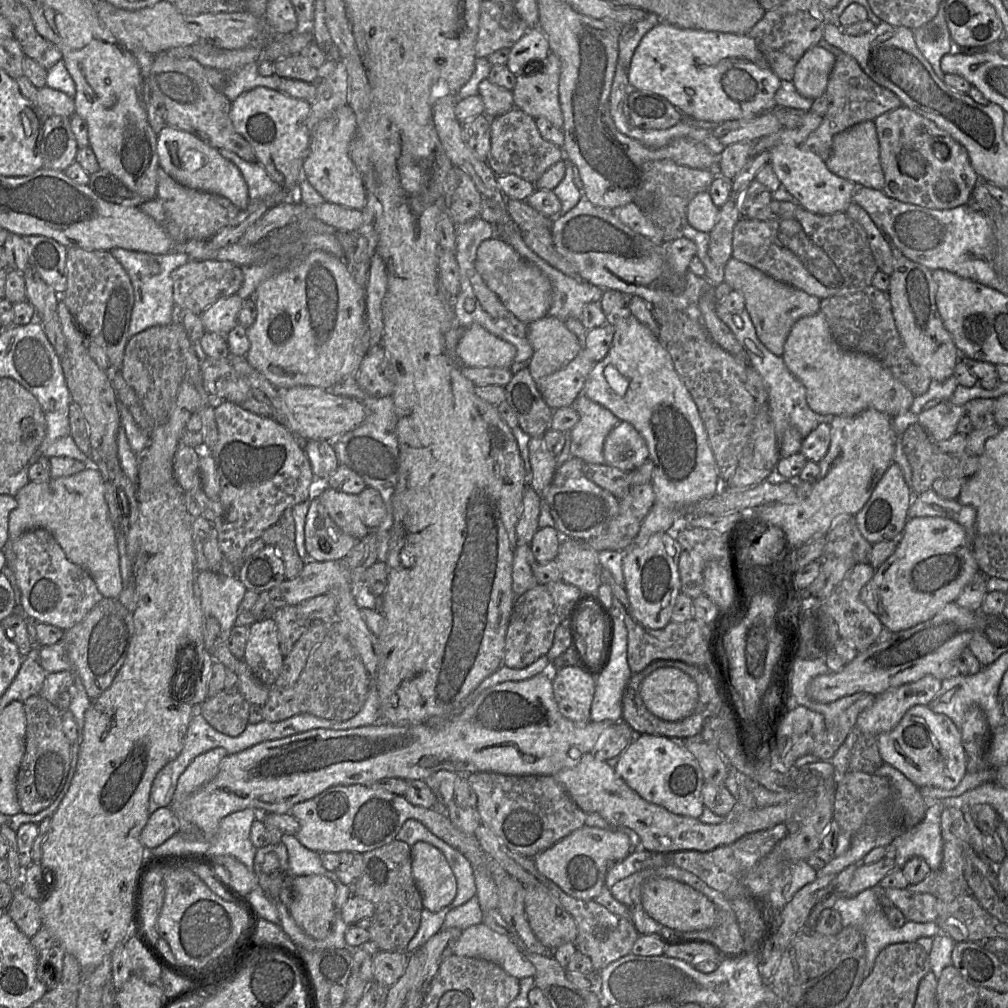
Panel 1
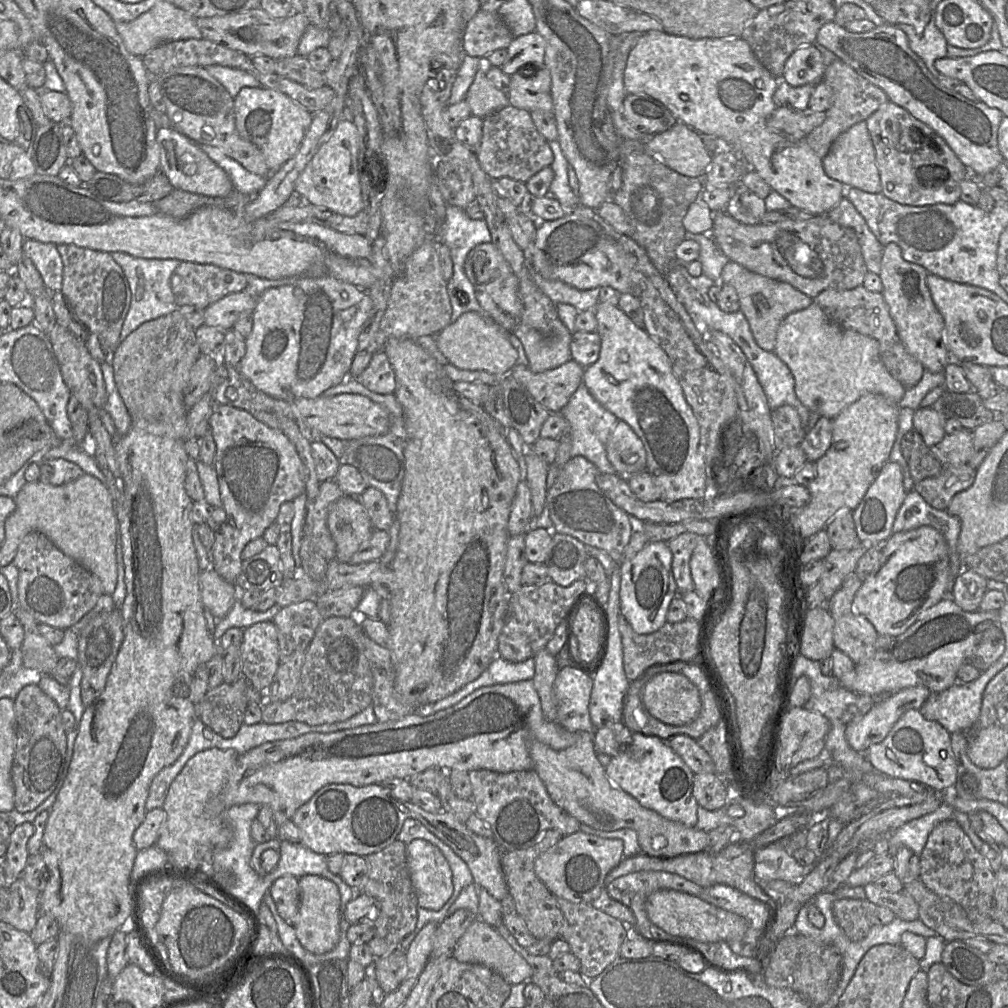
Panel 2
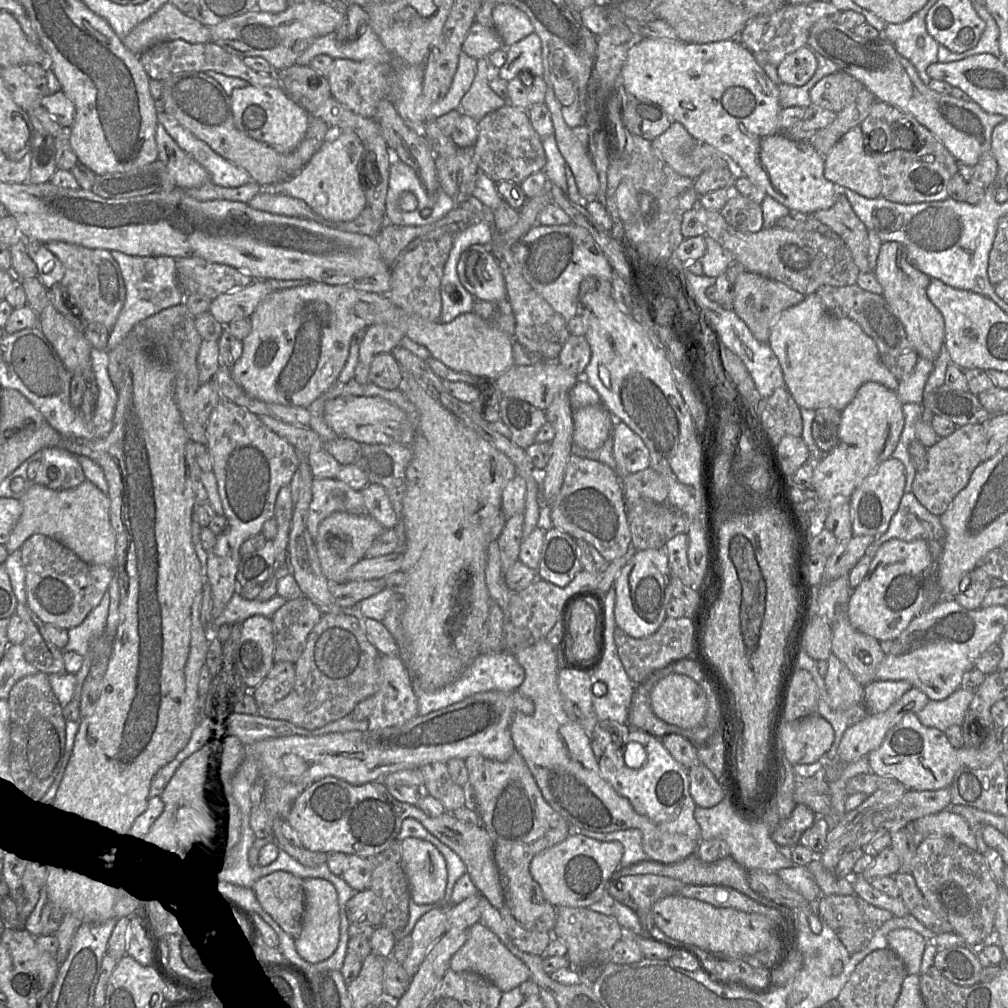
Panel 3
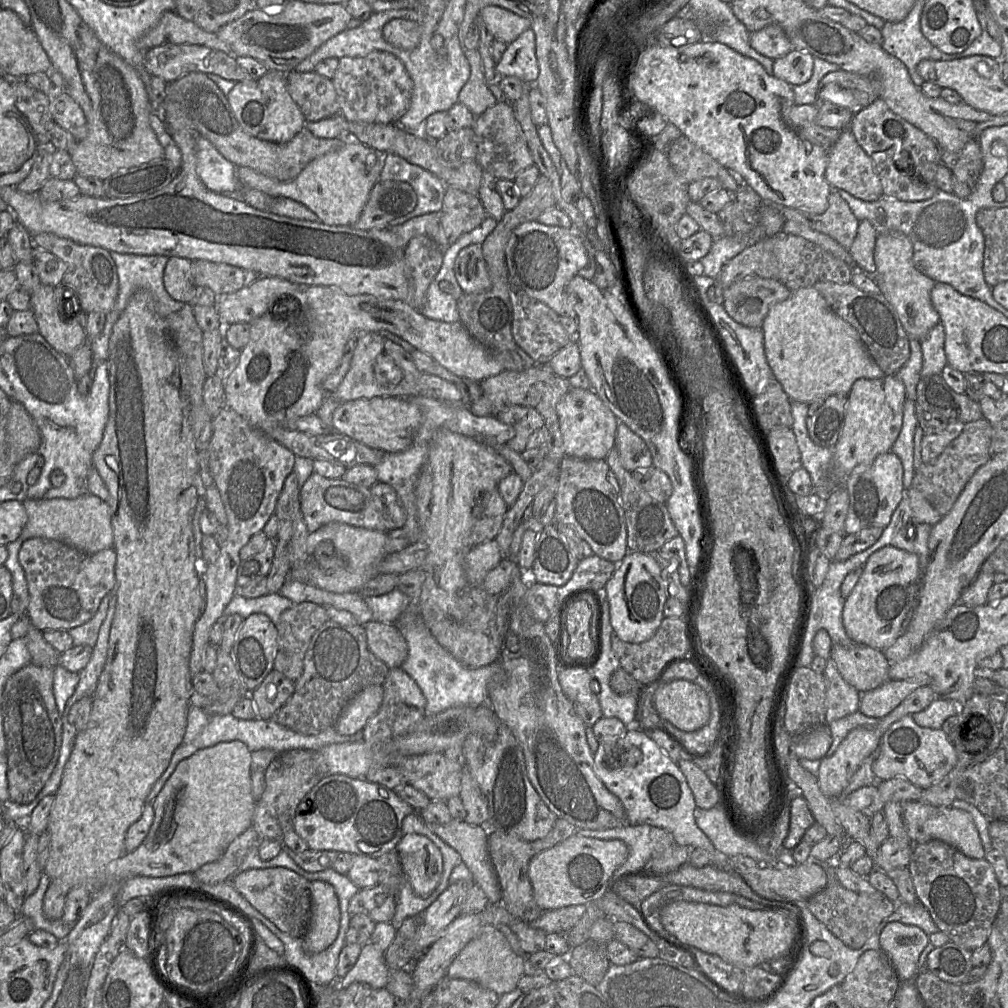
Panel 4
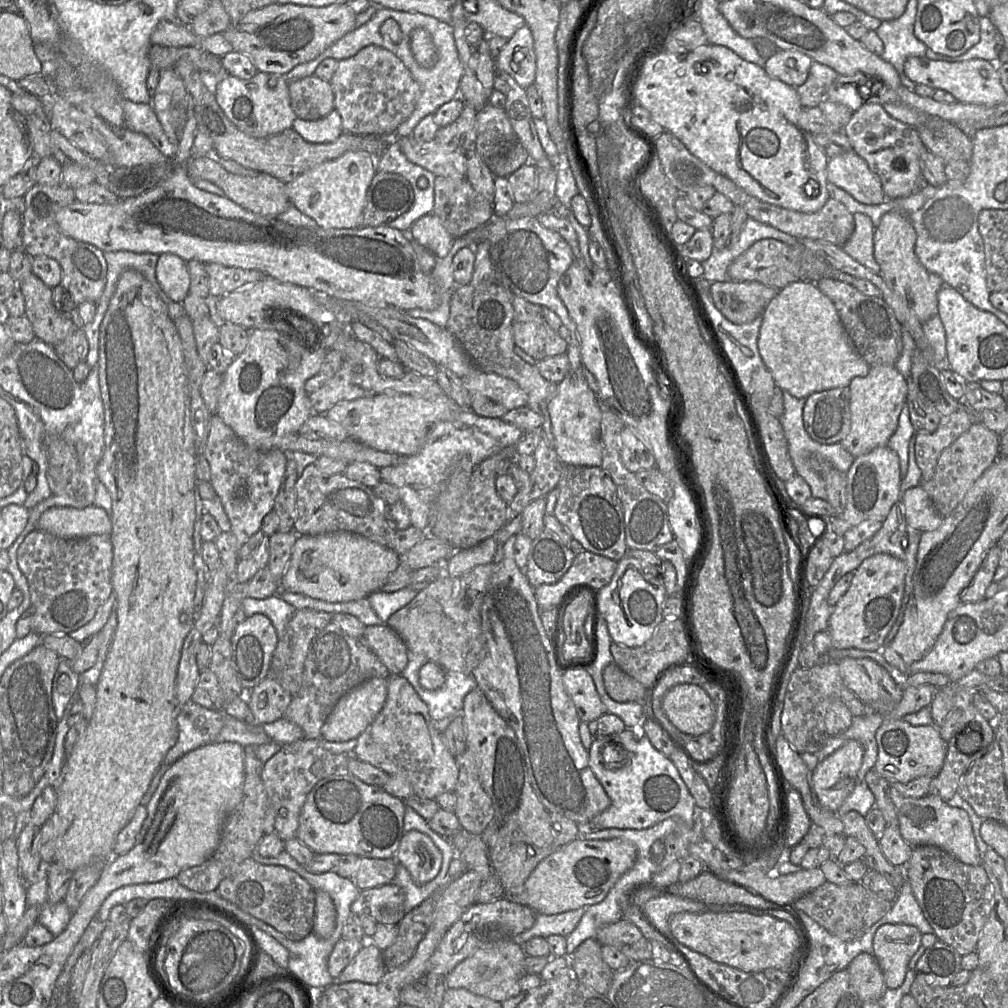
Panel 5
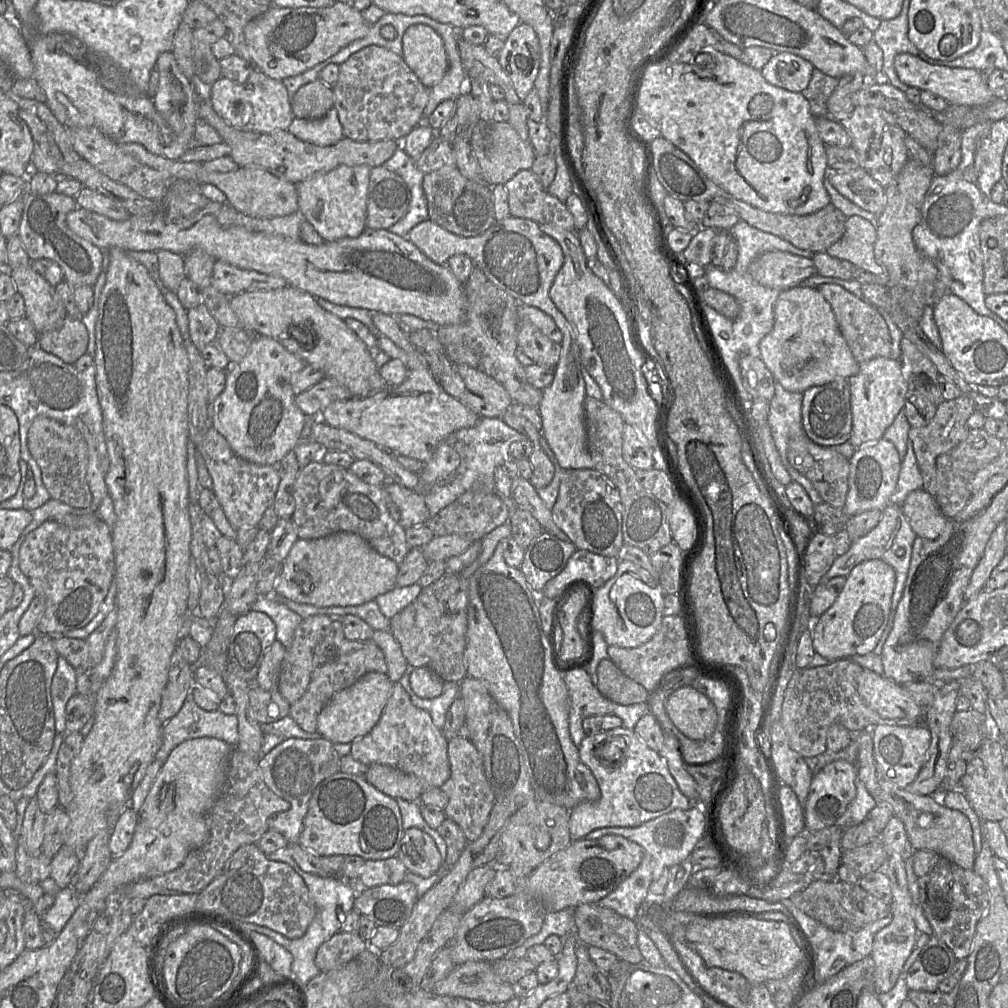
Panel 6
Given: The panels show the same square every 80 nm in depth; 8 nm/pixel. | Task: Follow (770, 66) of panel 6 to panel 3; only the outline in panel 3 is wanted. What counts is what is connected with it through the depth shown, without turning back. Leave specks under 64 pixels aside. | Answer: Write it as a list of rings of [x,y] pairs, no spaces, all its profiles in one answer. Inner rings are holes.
[[[807,45],[787,55],[777,66],[781,83],[803,86],[810,81],[817,69],[814,51]]]

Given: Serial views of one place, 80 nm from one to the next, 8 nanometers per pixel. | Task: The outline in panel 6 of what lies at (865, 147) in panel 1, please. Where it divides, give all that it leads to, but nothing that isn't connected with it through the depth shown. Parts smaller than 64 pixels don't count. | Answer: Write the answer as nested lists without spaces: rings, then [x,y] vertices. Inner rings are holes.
[[[862,167],[849,171],[829,171],[827,176],[835,189],[863,210],[880,216],[885,208],[885,188]]]

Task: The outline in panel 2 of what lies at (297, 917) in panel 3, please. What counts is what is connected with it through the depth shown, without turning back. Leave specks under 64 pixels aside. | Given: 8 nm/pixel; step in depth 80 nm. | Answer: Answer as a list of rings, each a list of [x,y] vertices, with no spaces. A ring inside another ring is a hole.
[[[292,875],[279,877],[272,883],[269,889],[278,914],[288,925],[293,927],[300,904],[298,879]]]

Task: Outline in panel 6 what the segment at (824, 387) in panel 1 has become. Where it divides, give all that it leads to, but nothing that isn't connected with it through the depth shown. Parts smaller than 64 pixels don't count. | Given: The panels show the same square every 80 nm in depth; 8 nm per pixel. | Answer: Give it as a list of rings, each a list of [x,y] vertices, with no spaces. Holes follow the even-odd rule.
[[[804,285],[783,290],[774,305],[774,325],[760,341],[760,358],[787,391],[803,393],[813,386],[820,386],[858,373],[860,363],[853,356],[844,339],[830,304],[816,288]]]

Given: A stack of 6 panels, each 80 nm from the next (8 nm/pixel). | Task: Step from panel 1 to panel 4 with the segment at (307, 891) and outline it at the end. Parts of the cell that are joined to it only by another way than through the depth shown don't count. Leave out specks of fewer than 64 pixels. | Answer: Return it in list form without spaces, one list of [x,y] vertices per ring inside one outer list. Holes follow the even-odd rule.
[[[325,881],[311,882],[311,919],[303,939],[308,955],[318,954],[336,940],[340,928],[340,906],[335,888]]]

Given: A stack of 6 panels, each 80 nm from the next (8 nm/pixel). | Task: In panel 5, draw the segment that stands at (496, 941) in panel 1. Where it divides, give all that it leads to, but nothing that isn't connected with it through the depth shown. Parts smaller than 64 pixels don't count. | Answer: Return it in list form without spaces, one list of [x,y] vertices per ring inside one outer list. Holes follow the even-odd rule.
[[[515,941],[494,943],[492,946],[479,949],[456,965],[445,977],[445,985],[447,988],[464,988],[474,994],[502,1003],[521,993],[520,980],[526,974],[525,957],[522,947]]]

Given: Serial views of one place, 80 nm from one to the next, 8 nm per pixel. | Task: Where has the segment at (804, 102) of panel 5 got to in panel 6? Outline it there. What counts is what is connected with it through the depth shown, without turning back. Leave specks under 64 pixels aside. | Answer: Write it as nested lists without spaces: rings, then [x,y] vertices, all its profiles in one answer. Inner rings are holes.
[[[813,68],[809,84],[801,94],[808,101],[810,112],[815,117],[828,117],[827,101],[838,85],[838,81],[839,79]]]

